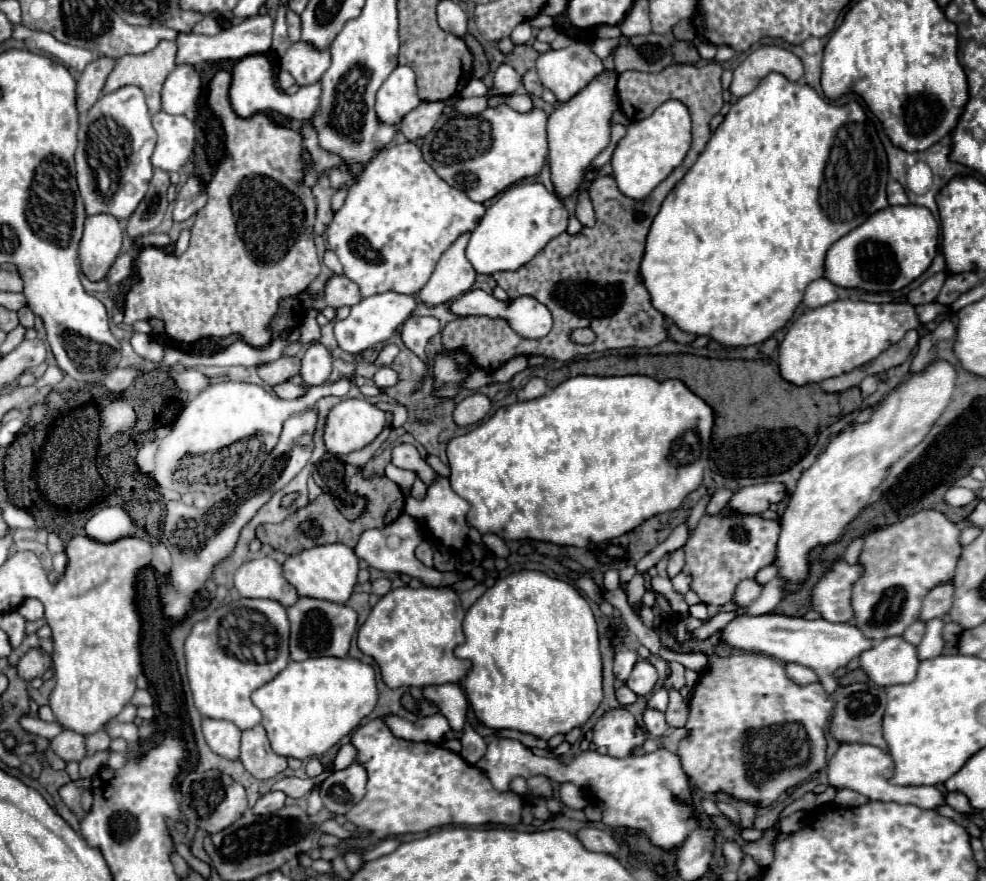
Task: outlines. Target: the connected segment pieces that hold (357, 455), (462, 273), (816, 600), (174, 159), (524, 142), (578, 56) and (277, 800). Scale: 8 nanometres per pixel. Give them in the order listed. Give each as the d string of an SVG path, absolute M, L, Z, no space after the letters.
M385 429L373 443L369 443L365 449L359 449L359 451L353 451L353 453L349 453L349 455L341 455L341 459L345 461L345 463L349 463L349 465L355 465L355 467L365 467L367 465L367 461L369 459L373 459L373 455L375 455L375 451L379 449L379 445L385 441L389 437L389 429Z
M469 233L461 235L439 259L431 279L419 291L419 301L427 307L437 307L467 293L475 283L475 269L465 257Z
M837 561L833 569L829 569L811 591L813 609L819 611L827 621L851 621L853 613L849 605L849 593L853 581L859 575L859 565L847 565L845 561Z
M155 113L153 127L157 131L157 147L151 155L155 169L179 171L195 147L195 127L187 117Z
M507 103L487 107L477 117L449 113L439 117L433 131L423 139L421 151L443 181L467 193L469 199L483 203L513 183L541 173L547 161L545 123L545 111L533 107L527 113L519 113Z
M573 41L559 51L541 53L537 73L545 89L553 91L557 101L567 101L603 71L603 61L591 51L589 43Z
M281 791L267 793L267 795L263 795L261 799L257 799L257 803L251 807L251 813L253 813L253 815L267 815L267 813L273 813L273 811L277 811L277 809L283 807L285 797L287 797L287 795L281 793Z

